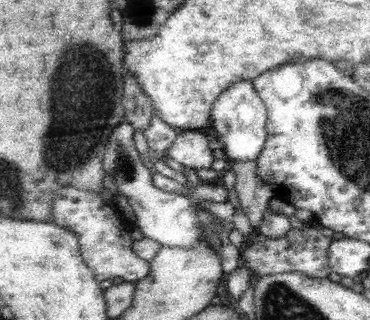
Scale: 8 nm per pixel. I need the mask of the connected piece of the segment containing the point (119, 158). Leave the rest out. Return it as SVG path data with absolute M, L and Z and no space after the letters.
M122 119L108 136L101 165L106 176L113 180L119 194L124 194L134 209L138 230L144 237L154 239L160 244L188 247L198 242L202 227L197 212L188 197L159 189L154 185L152 172L142 163L142 156L134 142L134 125Z

